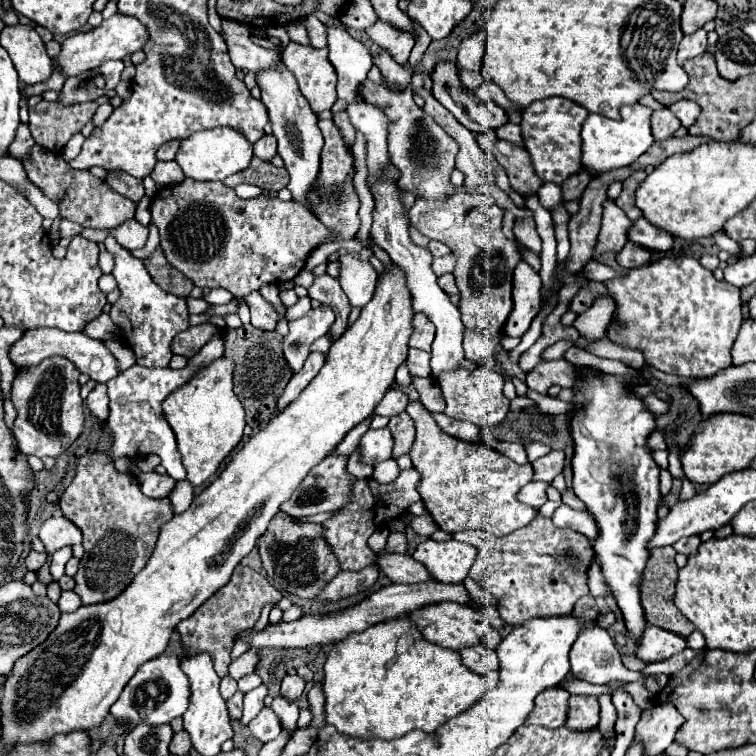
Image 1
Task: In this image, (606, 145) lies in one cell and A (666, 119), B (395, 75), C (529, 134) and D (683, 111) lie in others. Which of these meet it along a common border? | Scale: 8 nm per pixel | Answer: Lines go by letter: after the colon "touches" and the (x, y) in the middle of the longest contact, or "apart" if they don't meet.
A: touches (650, 127)
B: apart
C: touches (581, 141)
D: apart

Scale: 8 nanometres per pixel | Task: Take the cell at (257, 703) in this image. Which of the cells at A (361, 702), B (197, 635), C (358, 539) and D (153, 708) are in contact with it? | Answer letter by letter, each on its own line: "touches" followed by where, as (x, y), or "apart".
A: apart
B: apart
C: apart
D: apart

